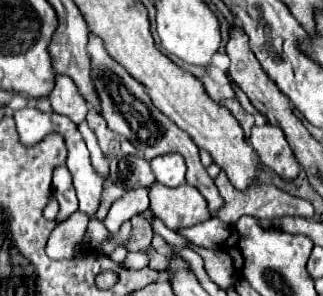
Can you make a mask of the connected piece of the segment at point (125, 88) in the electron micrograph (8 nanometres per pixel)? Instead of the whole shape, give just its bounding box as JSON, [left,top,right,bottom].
[88,33,224,215]

